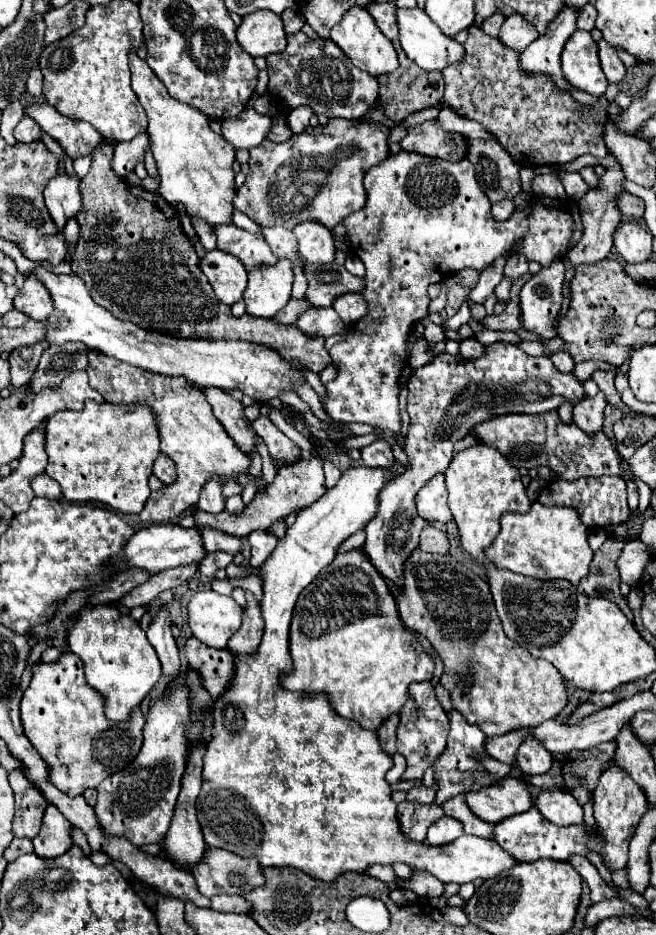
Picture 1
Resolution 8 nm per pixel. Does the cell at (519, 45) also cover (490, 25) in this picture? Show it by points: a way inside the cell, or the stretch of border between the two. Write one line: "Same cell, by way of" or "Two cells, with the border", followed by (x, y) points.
Two cells, with the border (497, 38), (499, 29), (501, 28), (503, 21), (505, 21), (506, 16)

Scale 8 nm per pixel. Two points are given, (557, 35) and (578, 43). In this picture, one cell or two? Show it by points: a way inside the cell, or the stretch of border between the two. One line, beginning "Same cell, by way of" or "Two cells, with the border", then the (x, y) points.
Two cells, with the border (577, 30), (565, 43), (561, 55), (563, 75), (574, 88), (586, 91), (600, 98)

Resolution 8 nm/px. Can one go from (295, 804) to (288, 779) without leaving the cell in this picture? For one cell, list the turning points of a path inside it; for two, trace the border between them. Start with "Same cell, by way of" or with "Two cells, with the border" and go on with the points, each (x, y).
Same cell, by way of (299, 797)

